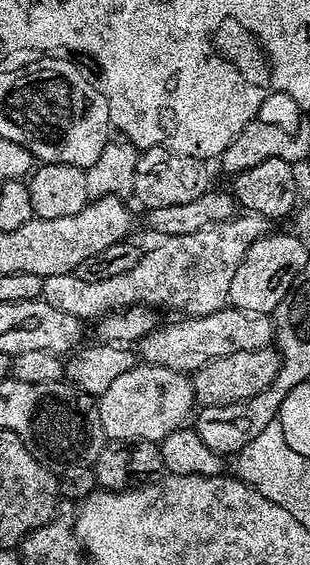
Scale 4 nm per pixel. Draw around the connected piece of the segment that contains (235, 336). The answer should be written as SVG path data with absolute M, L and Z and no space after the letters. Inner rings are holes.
M225 307L205 317L174 319L170 325L157 324L138 343L138 357L143 364L170 367L170 371L187 373L222 359L222 355L234 355L234 351L258 351L269 348L274 341L274 321L269 314L258 311L242 311Z

